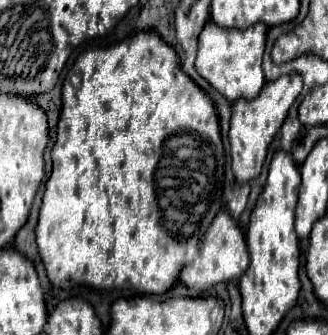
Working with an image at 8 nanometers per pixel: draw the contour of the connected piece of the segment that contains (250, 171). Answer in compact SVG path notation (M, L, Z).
M283 75L277 81L267 81L265 89L255 99L239 99L233 103L233 117L231 117L231 129L229 129L229 141L231 141L231 159L233 159L233 173L237 183L247 183L253 177L257 177L263 169L269 143L275 139L279 127L283 125L289 107L303 91L303 79L301 75Z

